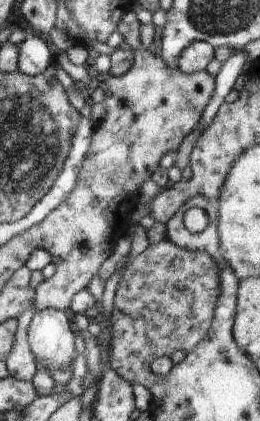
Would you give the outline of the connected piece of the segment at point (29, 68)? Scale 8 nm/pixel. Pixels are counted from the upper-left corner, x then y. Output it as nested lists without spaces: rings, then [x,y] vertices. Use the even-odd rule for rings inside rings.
[[[33,34],[16,47],[18,52],[18,70],[34,77],[40,75],[48,66],[55,62],[55,51],[48,40]]]

